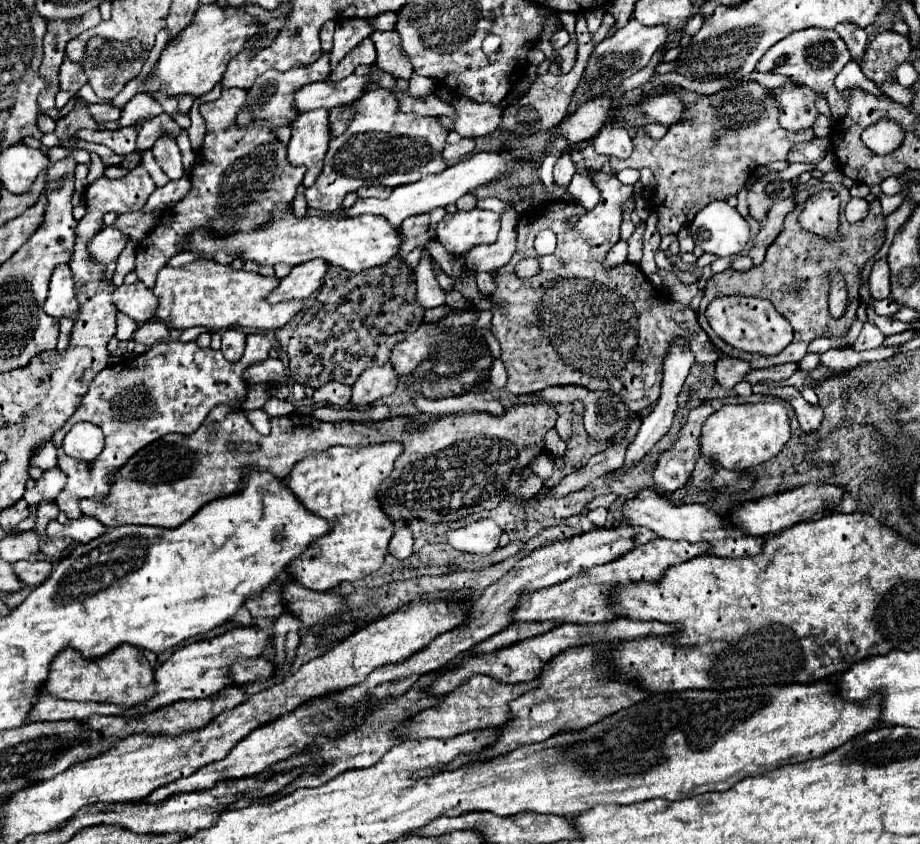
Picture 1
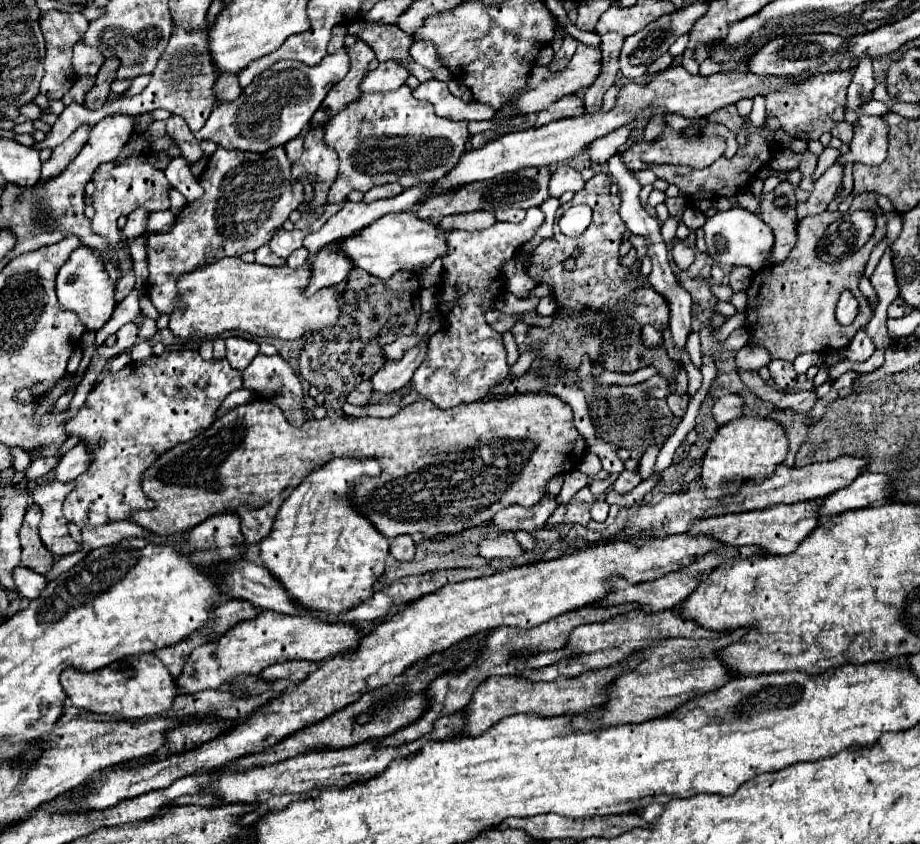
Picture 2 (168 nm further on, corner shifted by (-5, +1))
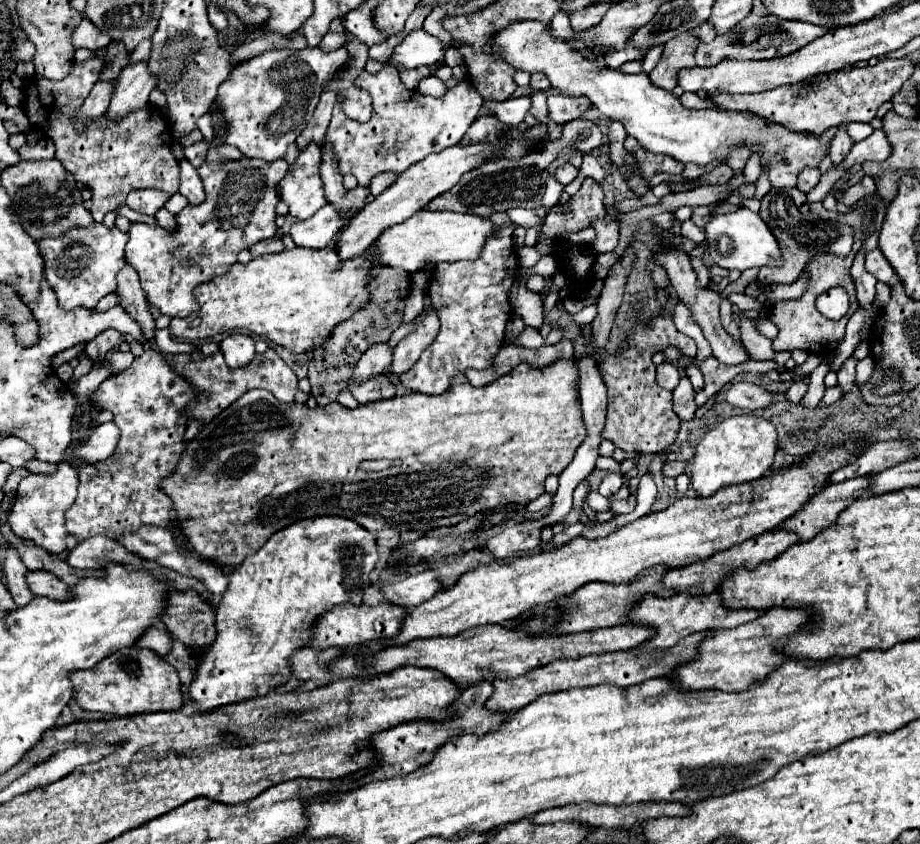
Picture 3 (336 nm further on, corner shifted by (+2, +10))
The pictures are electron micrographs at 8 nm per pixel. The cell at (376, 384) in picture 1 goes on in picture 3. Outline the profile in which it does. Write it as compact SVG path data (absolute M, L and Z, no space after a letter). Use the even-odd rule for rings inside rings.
M429 307L427 313L419 315L415 323L417 323L415 331L411 335L407 335L403 341L399 341L393 351L391 375L401 375L411 365L415 365L419 355L433 343L437 331L439 331L439 319L437 319L433 307Z

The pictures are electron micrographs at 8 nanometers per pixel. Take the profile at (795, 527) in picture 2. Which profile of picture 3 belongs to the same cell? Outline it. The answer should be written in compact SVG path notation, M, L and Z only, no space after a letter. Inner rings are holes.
M865 477L847 479L843 483L833 483L815 493L795 515L785 519L779 529L795 533L801 541L809 541L821 529L835 523L837 515L847 509L857 497L863 497Z

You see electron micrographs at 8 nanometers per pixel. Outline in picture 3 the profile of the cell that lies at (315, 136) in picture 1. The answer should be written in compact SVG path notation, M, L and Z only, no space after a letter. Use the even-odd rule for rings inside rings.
M309 143L305 149L301 149L299 157L279 183L279 195L289 205L289 213L297 219L311 217L327 203L319 167L321 147Z

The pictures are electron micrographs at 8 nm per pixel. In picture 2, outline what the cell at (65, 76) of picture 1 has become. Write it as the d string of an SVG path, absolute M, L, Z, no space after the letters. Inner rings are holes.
M82 42L74 44L74 74L76 76L96 76L100 66L104 64L104 56L102 52L98 52L98 48L90 48Z

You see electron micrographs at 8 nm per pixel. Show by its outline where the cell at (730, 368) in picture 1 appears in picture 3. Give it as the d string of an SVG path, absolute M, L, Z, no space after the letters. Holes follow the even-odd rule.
M741 317L741 343L747 351L747 355L755 361L775 361L777 365L785 365L785 361L791 357L791 353L777 353L771 349L771 339L763 337L757 329L753 319Z

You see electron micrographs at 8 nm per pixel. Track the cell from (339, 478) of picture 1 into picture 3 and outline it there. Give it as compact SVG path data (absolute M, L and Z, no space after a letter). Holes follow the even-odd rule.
M321 515L295 521L271 535L255 555L245 557L243 563L229 573L229 589L223 593L223 599L217 605L217 637L205 651L203 663L199 665L199 671L195 671L195 677L189 685L189 695L197 703L197 711L209 711L217 709L219 705L267 695L273 687L289 681L289 657L295 649L307 645L311 621L335 605L359 605L363 591L371 585L369 573L375 569L375 563L375 535L353 519Z

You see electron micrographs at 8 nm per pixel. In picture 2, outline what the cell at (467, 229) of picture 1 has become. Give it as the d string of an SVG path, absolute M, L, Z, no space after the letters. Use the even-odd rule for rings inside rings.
M530 208L520 224L496 222L486 230L450 232L448 256L444 258L440 284L444 292L438 294L438 310L448 324L430 338L428 356L410 382L422 398L434 402L438 408L452 408L462 402L482 400L488 396L490 386L502 382L510 374L502 334L486 322L484 314L494 308L496 298L504 290L504 282L500 282L504 264L512 260L526 242L530 242L542 222L542 210Z

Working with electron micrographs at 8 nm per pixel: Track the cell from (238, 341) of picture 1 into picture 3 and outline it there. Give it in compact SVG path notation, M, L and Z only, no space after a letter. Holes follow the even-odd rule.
M233 333L221 341L221 353L229 367L243 367L255 355L255 341L249 335Z

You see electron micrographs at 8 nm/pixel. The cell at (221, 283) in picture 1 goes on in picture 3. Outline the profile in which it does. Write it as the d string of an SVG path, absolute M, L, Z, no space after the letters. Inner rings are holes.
M295 247L291 251L281 251L277 255L263 255L251 259L247 265L233 263L227 271L227 275L213 277L211 281L205 281L197 287L197 303L199 303L199 315L193 317L173 317L169 331L175 337L181 339L207 339L217 333L225 333L229 329L249 329L257 335L267 337L269 341L283 345L295 353L311 351L325 339L331 329L341 323L343 319L349 319L353 311L363 307L369 299L367 295L367 271L373 265L371 261L371 249L363 255L349 259L347 263L339 265L339 257L333 247L325 249L303 249Z

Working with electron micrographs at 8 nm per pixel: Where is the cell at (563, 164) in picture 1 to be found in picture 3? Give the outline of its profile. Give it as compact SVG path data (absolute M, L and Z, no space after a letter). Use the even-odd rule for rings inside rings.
M565 163L565 165L561 165L561 167L557 167L555 169L555 179L561 183L561 185L569 185L575 177L577 177L577 169L571 165L571 163Z

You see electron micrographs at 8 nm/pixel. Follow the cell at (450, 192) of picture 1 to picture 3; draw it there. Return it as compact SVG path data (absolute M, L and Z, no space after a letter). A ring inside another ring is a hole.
M327 203L321 207L313 217L305 221L295 221L291 225L291 237L297 247L307 247L307 249L323 249L331 245L335 239L337 231L343 227L343 211Z

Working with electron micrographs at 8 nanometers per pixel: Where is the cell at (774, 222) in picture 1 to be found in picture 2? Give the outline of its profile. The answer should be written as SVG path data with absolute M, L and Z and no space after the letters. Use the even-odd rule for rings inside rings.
M834 164L832 168L828 168L816 180L816 186L810 192L808 202L798 204L798 220L802 220L804 216L810 216L810 214L824 212L828 208L828 204L834 200L834 196L840 192L842 178L844 178L844 166L842 164Z

